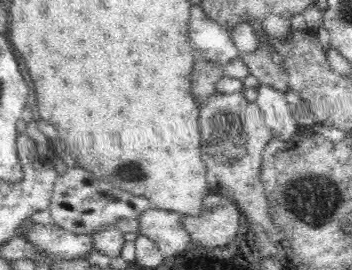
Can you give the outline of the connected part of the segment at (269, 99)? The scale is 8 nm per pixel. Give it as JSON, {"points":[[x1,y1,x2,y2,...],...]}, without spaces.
{"points":[[258,86,257,104,263,113,266,126,280,138,290,137,297,129,290,103,286,93,272,89,270,86]]}

